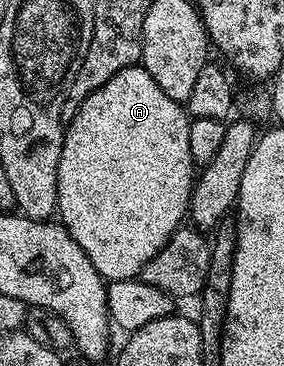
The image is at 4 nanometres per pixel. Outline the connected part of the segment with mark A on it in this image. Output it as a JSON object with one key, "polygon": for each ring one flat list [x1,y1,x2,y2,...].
{"polygon":[[139,64,116,72,108,84,96,88,96,92,81,102,76,116,65,127,58,165,56,214,72,240,84,248,102,278,110,282,137,279,144,264,148,264,183,225,196,181,192,152,188,152,191,121,183,103,167,96]]}

